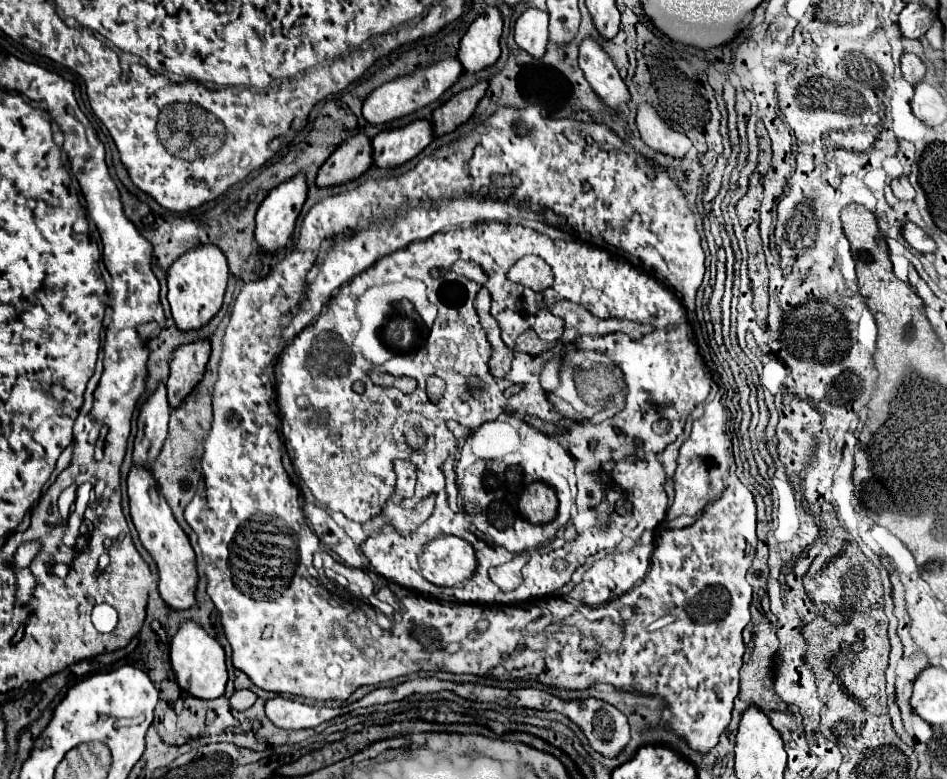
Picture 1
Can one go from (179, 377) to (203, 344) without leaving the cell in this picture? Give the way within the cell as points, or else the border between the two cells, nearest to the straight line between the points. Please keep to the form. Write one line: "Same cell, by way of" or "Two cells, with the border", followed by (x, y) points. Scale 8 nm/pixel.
Same cell, by way of (188, 350)

